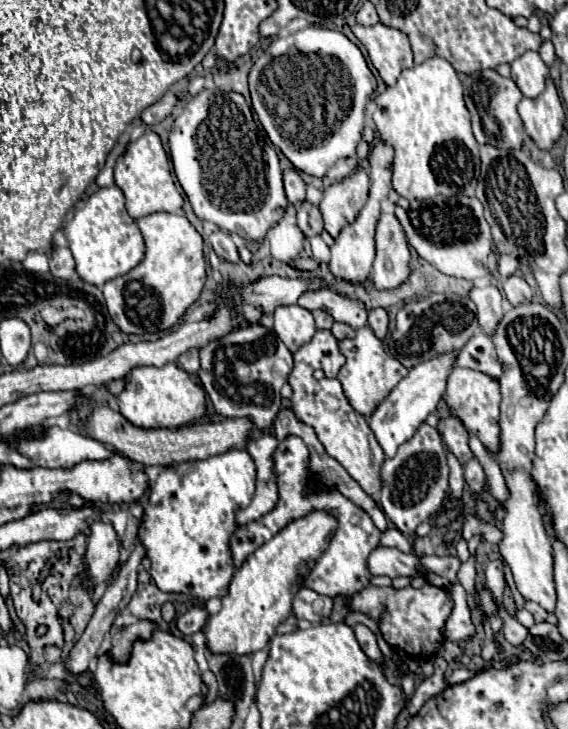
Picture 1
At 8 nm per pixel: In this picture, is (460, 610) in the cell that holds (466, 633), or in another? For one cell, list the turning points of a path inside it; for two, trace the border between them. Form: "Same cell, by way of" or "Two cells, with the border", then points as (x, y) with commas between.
Same cell, by way of (457, 626)

